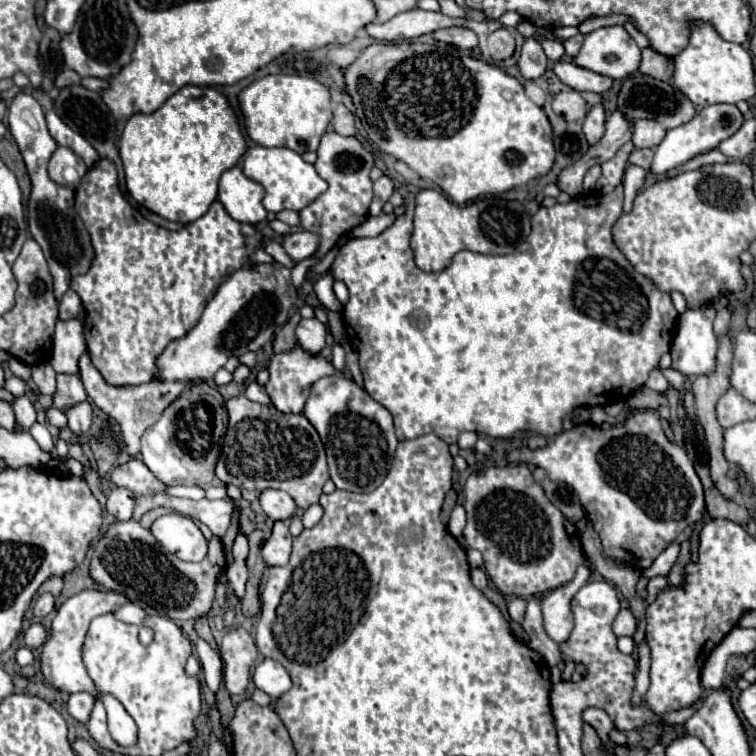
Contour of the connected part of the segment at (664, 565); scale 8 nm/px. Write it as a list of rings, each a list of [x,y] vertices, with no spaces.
[[[672,543],[655,559],[649,568],[642,570],[642,575],[649,579],[657,575],[666,576],[674,566],[679,553],[680,544]]]

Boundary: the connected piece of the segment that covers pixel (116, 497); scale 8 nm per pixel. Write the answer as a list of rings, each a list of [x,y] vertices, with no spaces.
[[[115,487],[109,497],[107,497],[107,511],[117,517],[119,521],[127,521],[133,517],[133,507],[135,507],[135,495],[129,489]]]

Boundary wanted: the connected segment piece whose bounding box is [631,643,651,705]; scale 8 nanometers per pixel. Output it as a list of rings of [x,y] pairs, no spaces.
[[[643,643],[639,647],[639,671],[637,671],[637,677],[635,677],[635,689],[633,689],[633,695],[631,695],[631,705],[639,705],[641,697],[647,693],[647,687],[649,687],[649,649],[647,649],[647,643]]]

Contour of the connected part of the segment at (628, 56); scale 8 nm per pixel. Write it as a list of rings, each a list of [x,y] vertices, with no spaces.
[[[621,25],[601,27],[585,35],[581,51],[573,57],[575,65],[613,79],[635,73],[637,61],[641,61],[641,49]]]

